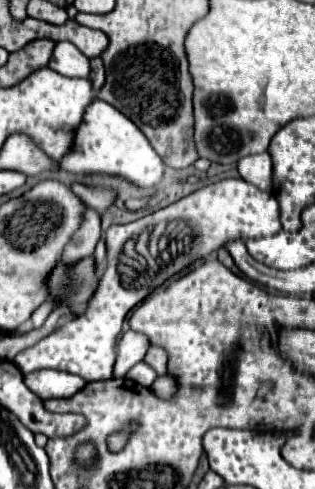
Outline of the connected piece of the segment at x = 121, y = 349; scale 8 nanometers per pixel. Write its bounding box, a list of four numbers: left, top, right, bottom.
[114,330,150,378]

